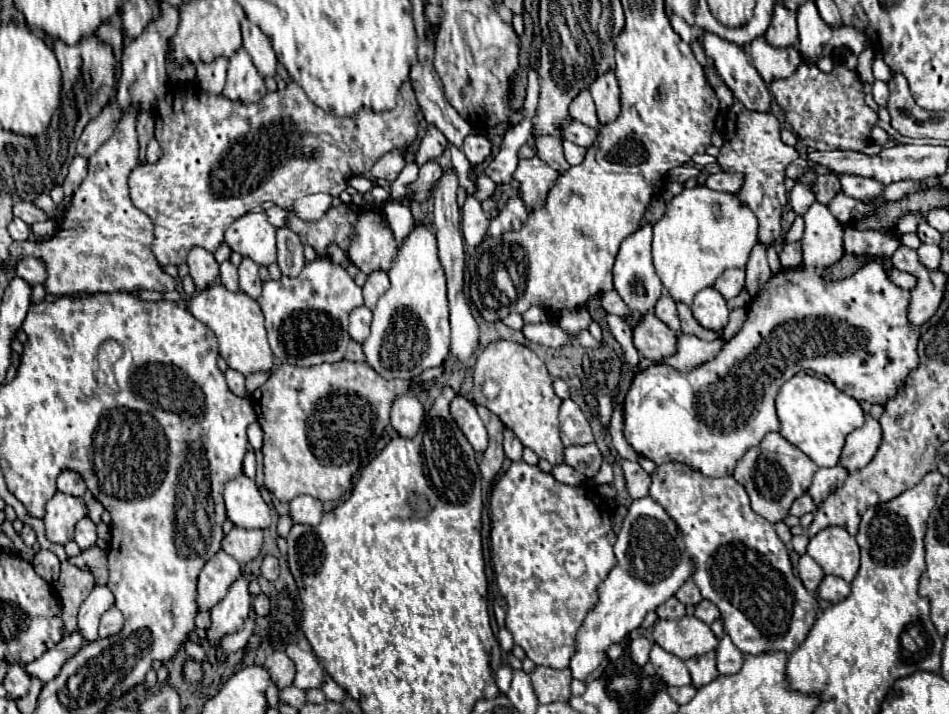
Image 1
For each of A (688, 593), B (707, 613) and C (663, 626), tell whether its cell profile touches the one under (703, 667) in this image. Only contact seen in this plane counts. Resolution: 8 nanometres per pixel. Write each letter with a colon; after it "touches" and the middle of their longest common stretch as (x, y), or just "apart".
A: apart
B: apart
C: touches (700, 655)

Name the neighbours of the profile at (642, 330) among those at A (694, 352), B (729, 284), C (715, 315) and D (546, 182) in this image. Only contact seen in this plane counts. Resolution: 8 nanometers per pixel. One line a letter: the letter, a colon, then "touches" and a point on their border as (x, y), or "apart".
A: touches (675, 352)
B: apart
C: apart
D: apart

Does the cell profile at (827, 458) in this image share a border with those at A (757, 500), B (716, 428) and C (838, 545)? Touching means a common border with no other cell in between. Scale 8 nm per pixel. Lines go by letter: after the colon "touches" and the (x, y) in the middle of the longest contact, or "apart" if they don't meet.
A: touches (799, 449)
B: touches (783, 384)
C: apart

